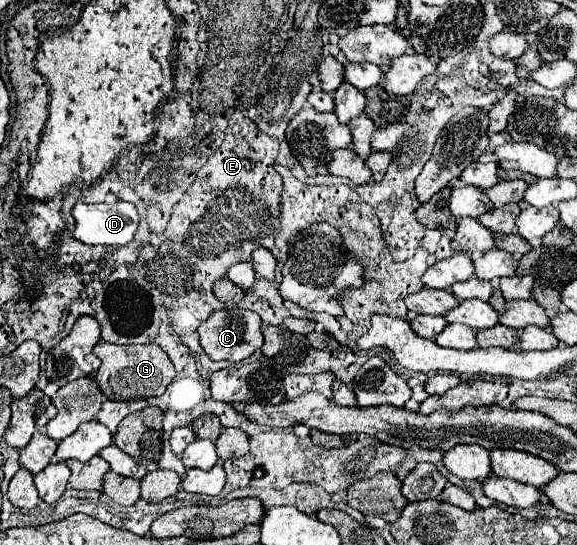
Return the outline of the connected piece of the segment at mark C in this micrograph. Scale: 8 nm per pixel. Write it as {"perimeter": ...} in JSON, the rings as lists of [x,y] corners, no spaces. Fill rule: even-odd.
{"perimeter":[[[229,308],[229,310],[215,310],[199,328],[199,344],[211,360],[231,360],[241,362],[243,358],[251,356],[255,350],[263,346],[261,334],[261,318],[251,310]]]}

